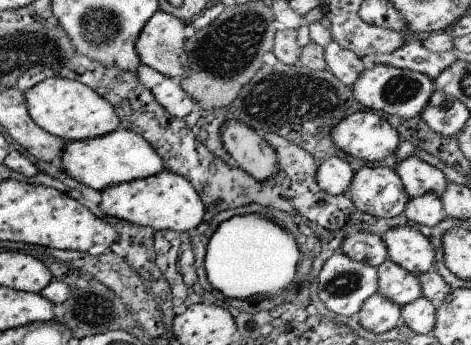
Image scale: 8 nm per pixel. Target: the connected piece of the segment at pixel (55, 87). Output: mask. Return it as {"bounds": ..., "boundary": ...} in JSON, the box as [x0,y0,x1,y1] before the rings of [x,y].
{"bounds":[25,76,120,142],"boundary":[[[51,76],[27,90],[25,98],[31,119],[51,135],[62,137],[67,142],[101,137],[120,127],[117,109],[94,88],[79,80]]]}

